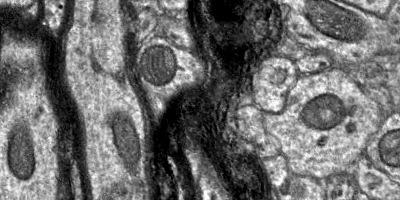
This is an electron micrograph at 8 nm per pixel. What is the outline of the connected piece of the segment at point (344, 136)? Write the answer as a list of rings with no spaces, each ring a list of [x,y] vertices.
[[[335,65],[321,72],[300,75],[287,93],[283,111],[278,114],[263,112],[262,116],[266,132],[276,142],[280,153],[286,157],[290,171],[295,175],[315,179],[327,179],[346,172],[349,165],[363,154],[368,141],[383,120],[379,104],[367,95],[343,67]]]

